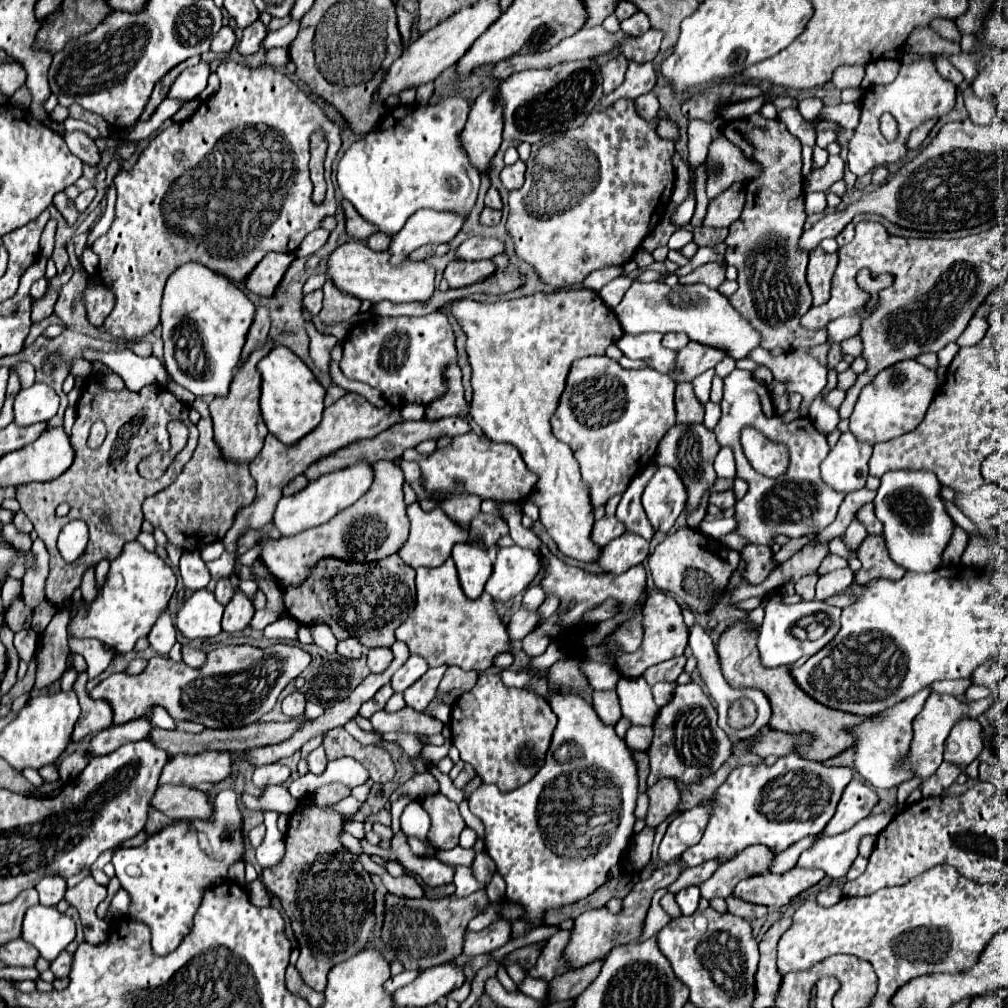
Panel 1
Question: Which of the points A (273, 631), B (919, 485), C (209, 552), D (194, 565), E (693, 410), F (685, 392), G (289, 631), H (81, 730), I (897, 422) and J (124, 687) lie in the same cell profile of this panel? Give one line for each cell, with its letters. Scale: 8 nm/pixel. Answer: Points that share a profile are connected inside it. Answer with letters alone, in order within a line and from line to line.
A G
B
C
D
E F
H
I
J

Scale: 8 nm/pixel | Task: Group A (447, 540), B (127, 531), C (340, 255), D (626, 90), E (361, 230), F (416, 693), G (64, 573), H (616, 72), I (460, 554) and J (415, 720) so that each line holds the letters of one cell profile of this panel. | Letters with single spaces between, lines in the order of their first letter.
A
B G
C
D
E
F
H
I
J

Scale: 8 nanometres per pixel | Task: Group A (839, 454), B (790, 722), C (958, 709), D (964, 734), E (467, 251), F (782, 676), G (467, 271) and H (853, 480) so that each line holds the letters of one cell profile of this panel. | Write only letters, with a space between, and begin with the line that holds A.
A H
B F
C
D
E
G

